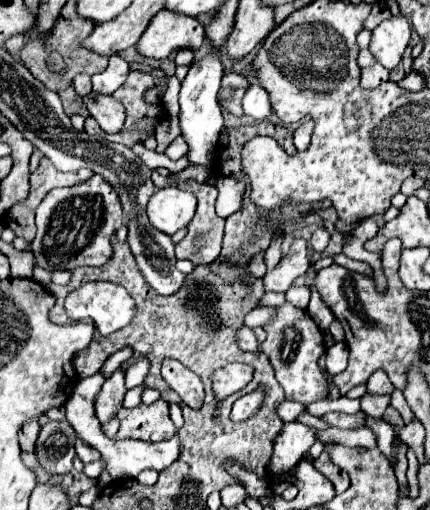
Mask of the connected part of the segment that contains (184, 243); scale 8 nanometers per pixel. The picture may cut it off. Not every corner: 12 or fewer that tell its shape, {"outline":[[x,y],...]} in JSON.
{"outline":[[196,180],[178,188],[198,198],[190,232],[176,258],[194,266],[218,258],[224,218],[214,212],[218,190]]}

